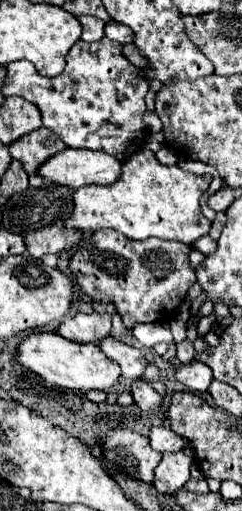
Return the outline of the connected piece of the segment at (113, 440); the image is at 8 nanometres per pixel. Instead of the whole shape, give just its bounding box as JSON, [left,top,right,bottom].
[103,429,161,483]

